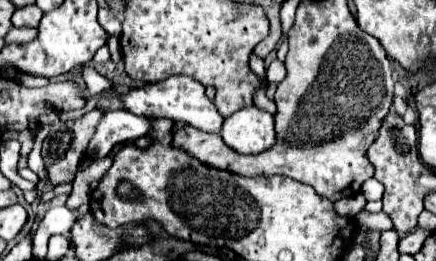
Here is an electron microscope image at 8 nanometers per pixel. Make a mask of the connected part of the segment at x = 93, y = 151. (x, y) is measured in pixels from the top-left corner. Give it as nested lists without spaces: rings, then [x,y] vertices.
[[[111,110],[109,114],[105,112],[105,116],[97,125],[93,140],[89,142],[87,154],[91,158],[107,156],[117,142],[135,140],[139,136],[149,134],[153,130],[153,120],[155,118],[137,118],[127,110]]]

